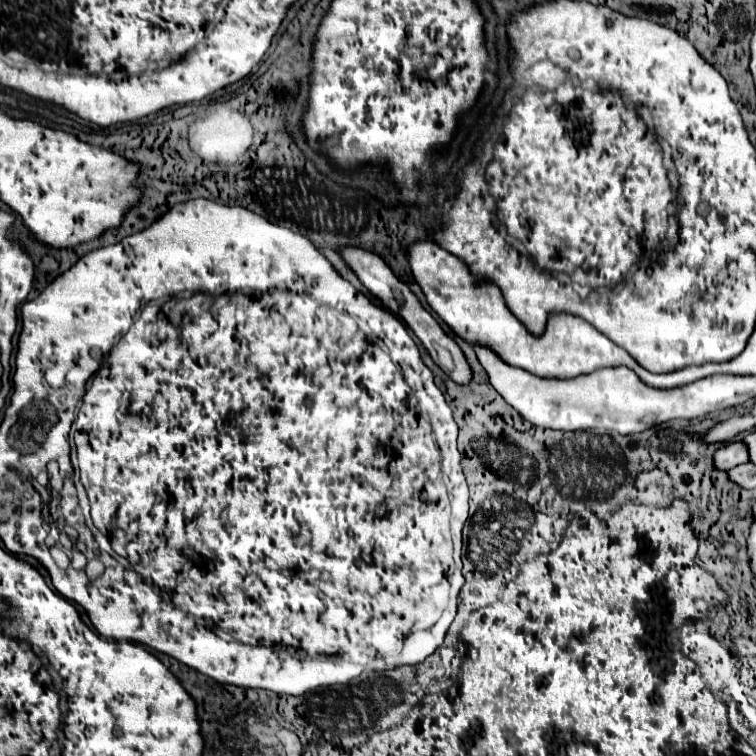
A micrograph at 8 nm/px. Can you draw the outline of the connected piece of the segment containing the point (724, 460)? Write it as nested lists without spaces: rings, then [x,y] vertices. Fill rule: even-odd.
[[[733,441],[729,445],[721,445],[715,455],[713,455],[713,463],[715,463],[715,469],[719,471],[729,471],[731,467],[737,467],[741,463],[745,463],[749,457],[747,457],[747,449],[741,441]]]

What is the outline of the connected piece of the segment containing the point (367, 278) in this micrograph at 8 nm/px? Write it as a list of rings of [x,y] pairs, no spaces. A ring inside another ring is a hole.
[[[339,249],[339,255],[341,255],[343,261],[347,263],[347,267],[357,275],[357,279],[367,287],[367,291],[369,291],[375,299],[379,299],[379,301],[383,303],[383,307],[389,307],[391,313],[395,313],[395,315],[399,315],[401,319],[405,319],[405,323],[409,325],[409,329],[421,339],[421,343],[423,343],[425,349],[429,351],[431,359],[433,359],[455,383],[469,383],[469,381],[471,381],[471,369],[469,369],[469,365],[467,365],[467,361],[465,361],[463,351],[457,347],[455,339],[449,337],[449,335],[441,329],[441,325],[435,321],[435,317],[431,317],[431,313],[427,313],[427,311],[421,307],[419,299],[411,293],[411,289],[409,289],[403,281],[399,281],[399,279],[393,275],[393,271],[387,267],[387,263],[385,263],[379,255],[375,255],[375,253],[365,253],[365,249]],[[441,351],[445,351],[445,353],[449,355],[449,363],[441,357]]]

